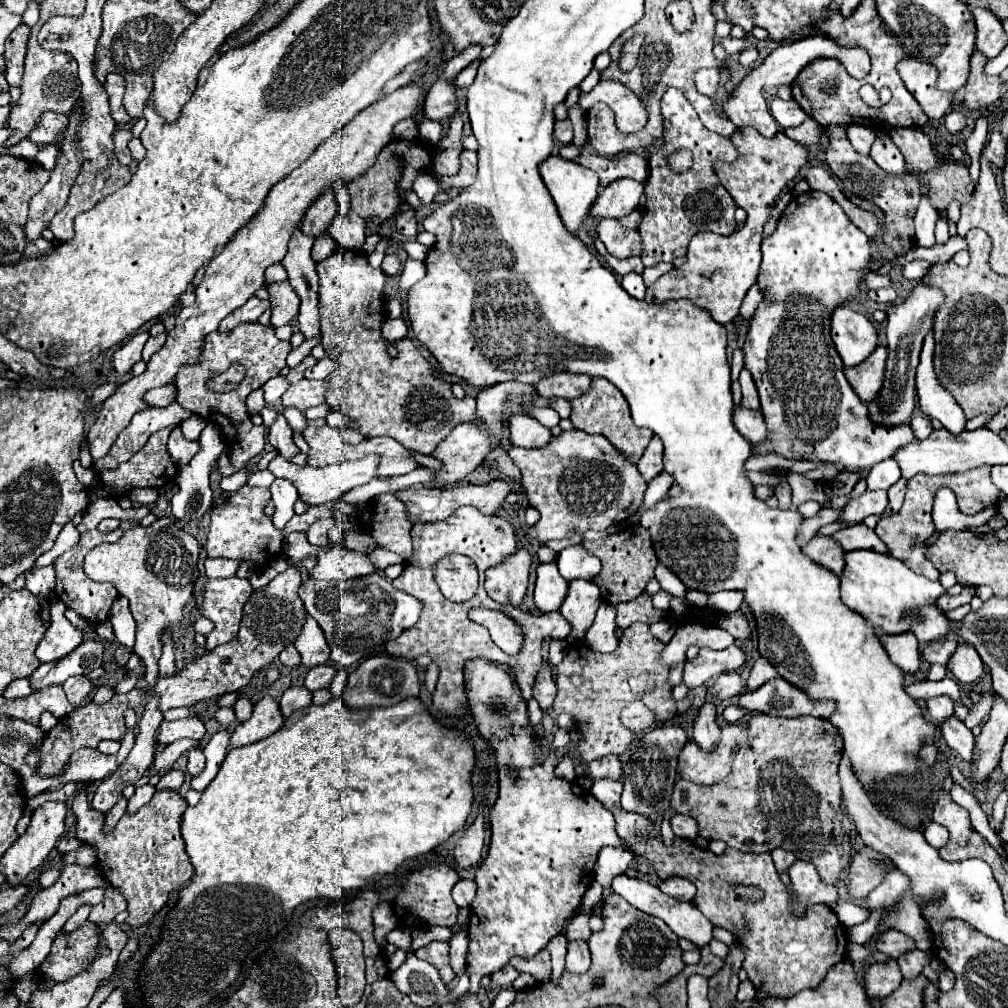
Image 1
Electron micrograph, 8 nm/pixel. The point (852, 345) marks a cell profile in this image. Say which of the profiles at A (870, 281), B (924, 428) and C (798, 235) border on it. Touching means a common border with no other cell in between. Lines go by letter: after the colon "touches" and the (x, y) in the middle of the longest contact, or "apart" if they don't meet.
A: apart
B: apart
C: touches (832, 339)

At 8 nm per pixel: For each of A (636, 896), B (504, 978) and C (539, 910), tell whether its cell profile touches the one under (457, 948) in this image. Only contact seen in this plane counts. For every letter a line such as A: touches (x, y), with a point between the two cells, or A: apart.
A: apart
B: apart
C: touches (466, 951)

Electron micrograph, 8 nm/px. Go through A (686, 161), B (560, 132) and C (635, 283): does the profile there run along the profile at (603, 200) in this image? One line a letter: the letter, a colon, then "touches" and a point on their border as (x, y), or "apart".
A: apart
B: apart
C: apart

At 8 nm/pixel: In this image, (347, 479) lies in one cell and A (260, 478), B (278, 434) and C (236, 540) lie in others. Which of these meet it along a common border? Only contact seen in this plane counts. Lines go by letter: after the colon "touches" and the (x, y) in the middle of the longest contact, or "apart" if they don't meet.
A: touches (272, 473)
B: touches (283, 456)
C: touches (323, 502)

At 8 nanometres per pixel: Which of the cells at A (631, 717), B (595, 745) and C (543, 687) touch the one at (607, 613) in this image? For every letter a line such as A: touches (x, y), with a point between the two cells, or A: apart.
A: apart
B: touches (602, 652)
C: apart

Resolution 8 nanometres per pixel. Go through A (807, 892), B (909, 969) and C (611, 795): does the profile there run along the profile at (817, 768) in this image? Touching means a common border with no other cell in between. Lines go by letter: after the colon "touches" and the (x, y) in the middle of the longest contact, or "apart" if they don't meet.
A: touches (817, 873)
B: apart
C: touches (748, 852)

